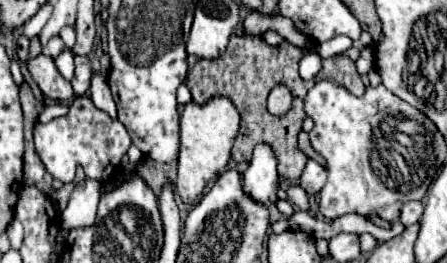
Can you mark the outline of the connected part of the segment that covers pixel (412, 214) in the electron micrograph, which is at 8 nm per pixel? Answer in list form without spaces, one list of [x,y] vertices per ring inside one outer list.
[[[405,202],[399,214],[399,222],[403,226],[411,226],[415,222],[419,222],[423,216],[423,204],[421,202]]]

